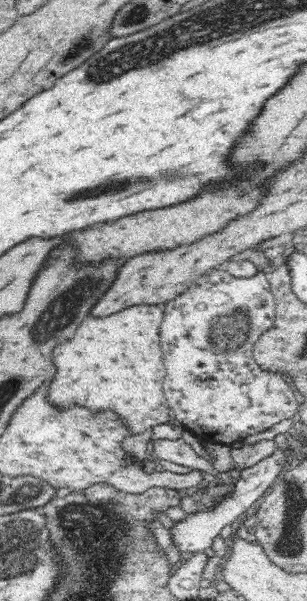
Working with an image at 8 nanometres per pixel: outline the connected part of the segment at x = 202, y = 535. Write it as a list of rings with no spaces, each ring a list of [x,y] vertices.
[[[276,450],[275,455],[260,460],[251,468],[241,469],[241,476],[235,480],[231,493],[222,496],[211,508],[207,507],[207,510],[204,511],[187,513],[185,518],[174,520],[173,526],[168,530],[169,538],[177,551],[179,553],[203,553],[205,549],[210,548],[213,538],[219,534],[225,524],[234,526],[237,518],[240,518],[239,516],[244,514],[250,506],[253,506],[253,502],[257,502],[273,486],[275,478],[287,460],[287,455],[283,457],[282,454]]]

